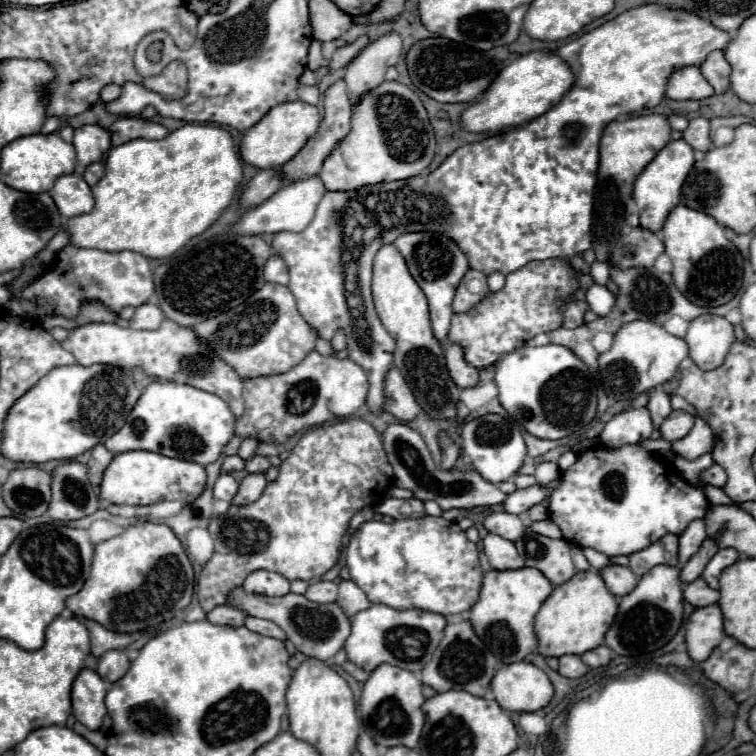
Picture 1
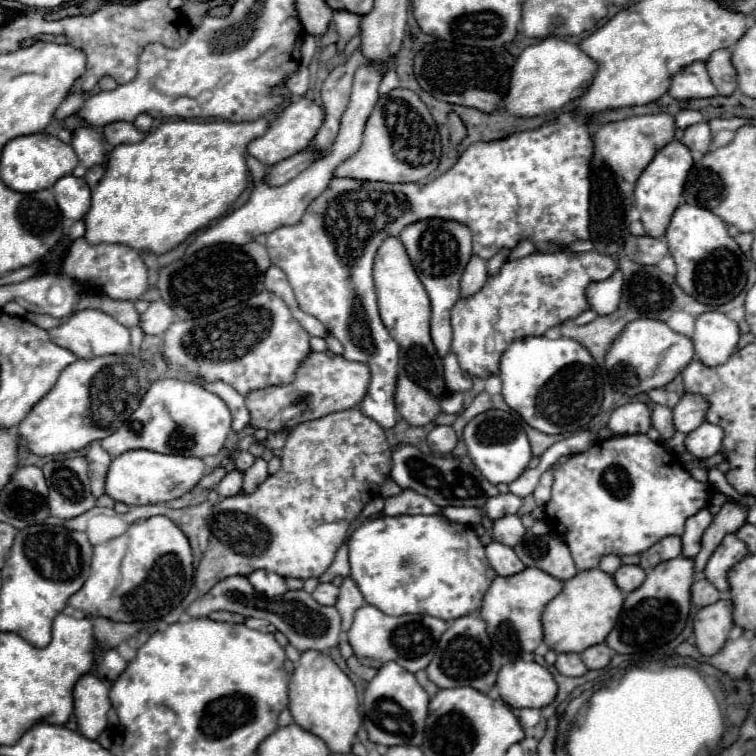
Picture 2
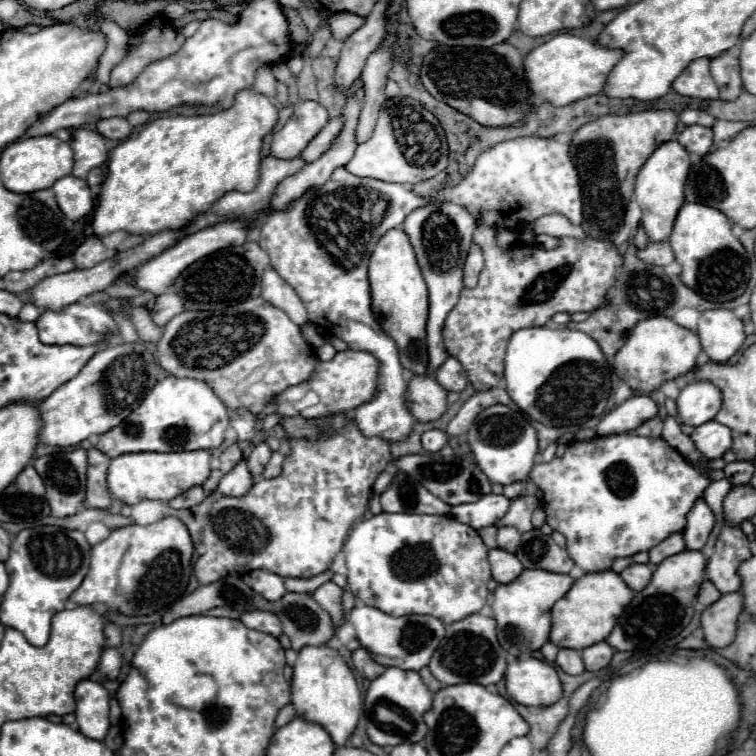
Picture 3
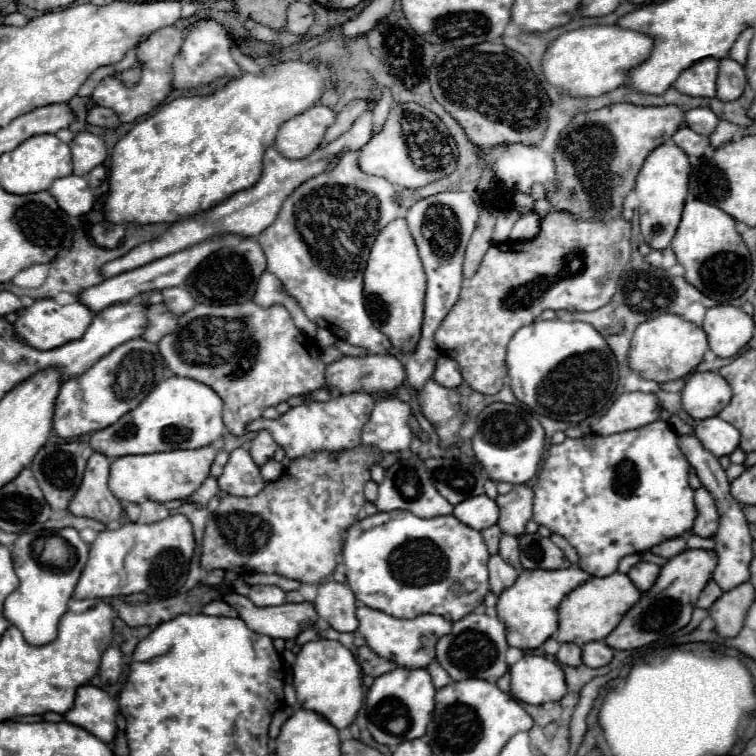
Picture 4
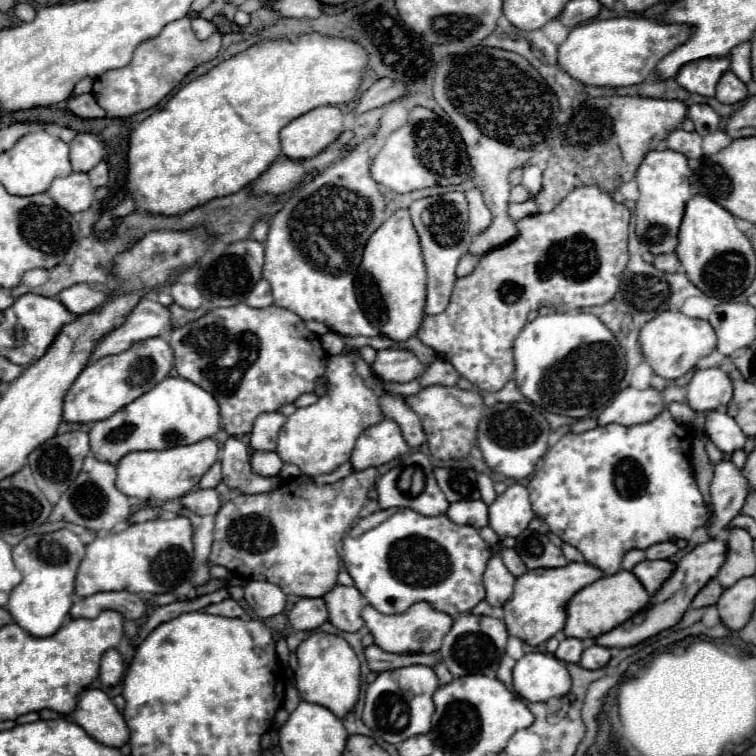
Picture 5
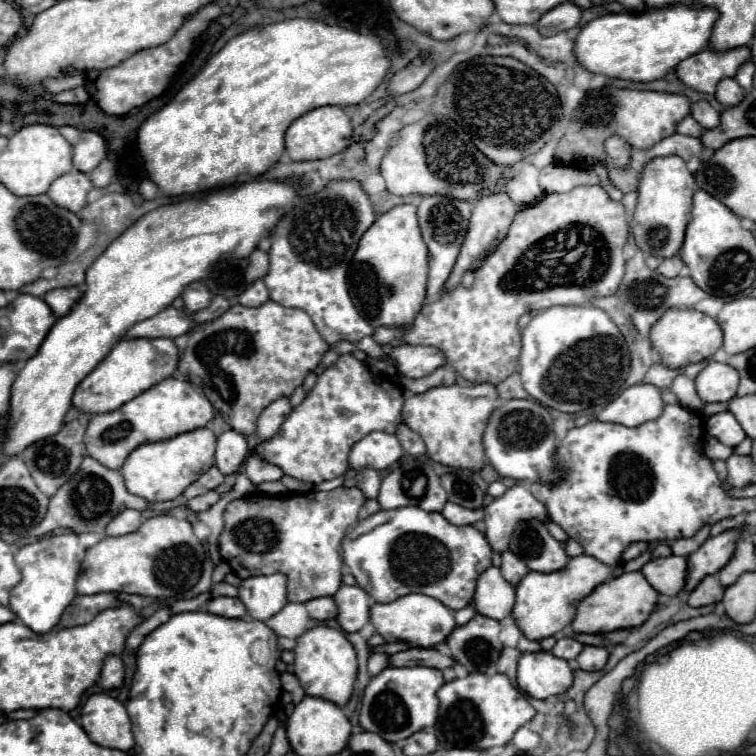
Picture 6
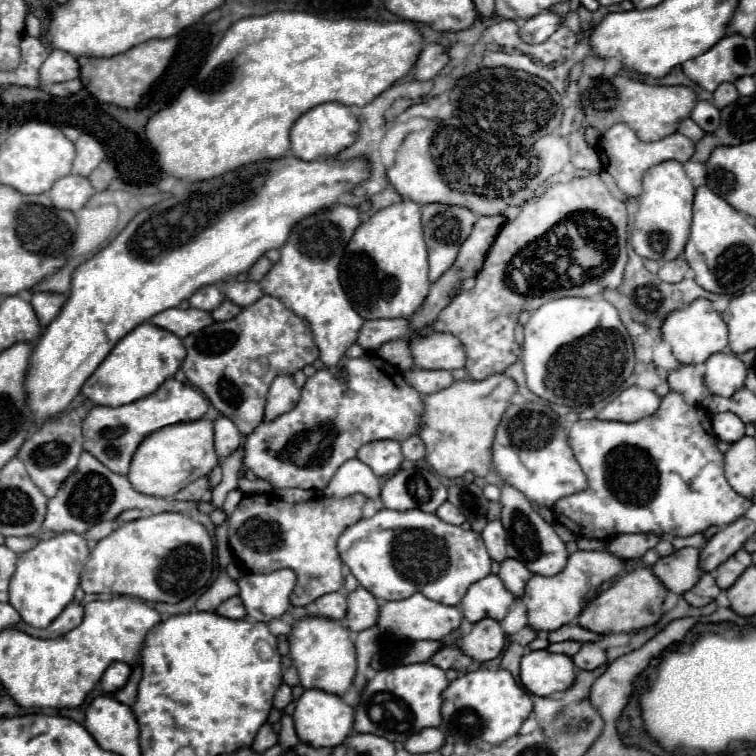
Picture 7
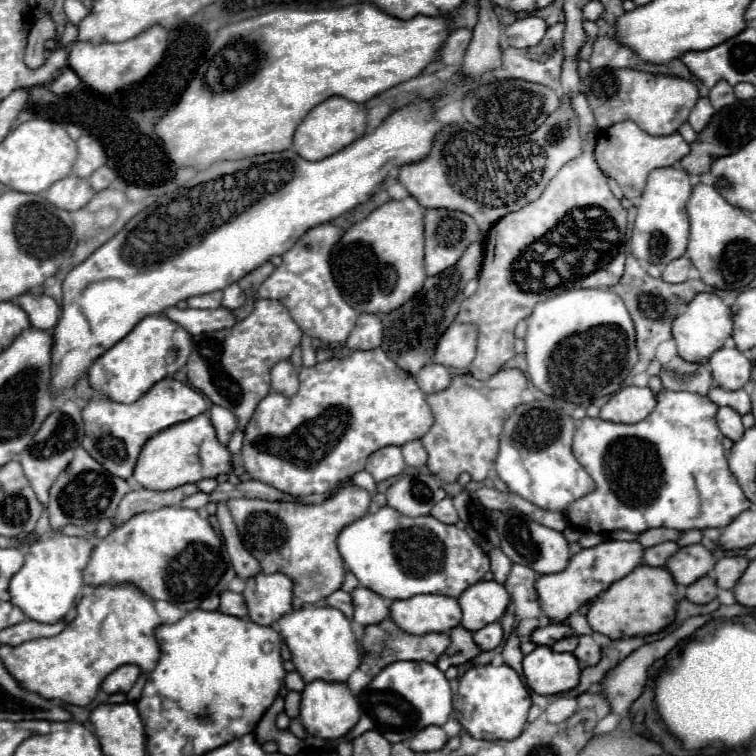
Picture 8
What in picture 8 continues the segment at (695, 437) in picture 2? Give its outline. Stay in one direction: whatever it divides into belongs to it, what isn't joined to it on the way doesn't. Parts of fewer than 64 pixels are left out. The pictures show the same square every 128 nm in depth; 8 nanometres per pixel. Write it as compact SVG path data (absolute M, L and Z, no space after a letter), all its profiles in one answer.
M722 406L720 412L718 412L718 416L716 416L716 420L718 420L720 432L722 432L726 438L730 438L730 440L734 440L734 442L742 438L744 426L742 426L742 418L740 418L740 414L738 414L736 410L732 410L732 408L728 408L728 406Z

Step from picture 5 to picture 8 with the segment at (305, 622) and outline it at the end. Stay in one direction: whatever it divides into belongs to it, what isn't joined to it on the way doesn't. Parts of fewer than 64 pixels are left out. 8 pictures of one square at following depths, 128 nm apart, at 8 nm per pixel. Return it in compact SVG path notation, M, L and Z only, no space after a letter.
M336 590L326 598L326 604L332 608L338 608L340 612L346 614L346 618L352 618L354 614L354 606L352 606L352 596L344 590Z

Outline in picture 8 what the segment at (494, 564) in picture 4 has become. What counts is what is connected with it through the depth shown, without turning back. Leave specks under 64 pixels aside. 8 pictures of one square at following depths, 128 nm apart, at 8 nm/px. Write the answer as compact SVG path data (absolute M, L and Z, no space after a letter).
M488 580L470 586L462 592L458 602L462 608L462 626L476 632L502 618L510 604L510 596L506 596L506 588L502 584Z

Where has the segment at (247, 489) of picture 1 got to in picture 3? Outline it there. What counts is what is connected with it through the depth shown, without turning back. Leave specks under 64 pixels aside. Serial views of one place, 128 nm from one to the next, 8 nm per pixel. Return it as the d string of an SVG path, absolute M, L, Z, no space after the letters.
M266 442L256 444L256 448L252 450L252 454L250 454L250 458L248 458L248 468L250 468L250 472L252 472L254 476L262 474L264 466L266 466L268 460L270 460L270 454L272 454L272 450L270 450L270 446L268 446Z

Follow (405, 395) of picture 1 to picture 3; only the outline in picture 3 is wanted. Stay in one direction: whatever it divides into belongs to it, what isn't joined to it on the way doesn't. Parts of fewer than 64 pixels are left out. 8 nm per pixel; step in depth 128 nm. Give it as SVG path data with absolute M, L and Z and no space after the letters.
M412 376L408 382L410 412L420 422L438 420L448 408L446 394L448 392L432 376Z

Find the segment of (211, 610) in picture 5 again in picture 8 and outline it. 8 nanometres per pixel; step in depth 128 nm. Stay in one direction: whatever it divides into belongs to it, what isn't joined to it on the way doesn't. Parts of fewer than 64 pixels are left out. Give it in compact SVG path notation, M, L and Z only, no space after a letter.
M230 590L220 594L220 610L224 614L232 614L232 616L238 616L238 618L246 618L248 616L248 608L246 608L244 596L236 594L236 592L230 592Z

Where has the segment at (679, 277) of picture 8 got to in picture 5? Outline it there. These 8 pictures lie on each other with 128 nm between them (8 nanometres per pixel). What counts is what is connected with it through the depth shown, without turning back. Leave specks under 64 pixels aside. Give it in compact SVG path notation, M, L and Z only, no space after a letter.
M674 252L672 254L662 254L662 256L656 256L654 266L658 270L662 270L662 272L678 272L680 260L678 260L678 256Z

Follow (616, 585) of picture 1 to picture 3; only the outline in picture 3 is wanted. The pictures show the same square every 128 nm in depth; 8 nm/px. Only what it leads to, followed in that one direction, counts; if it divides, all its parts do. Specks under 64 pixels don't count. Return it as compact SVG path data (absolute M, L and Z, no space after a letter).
M632 564L630 568L626 568L626 572L622 572L622 580L634 590L640 592L642 588L646 588L646 584L652 580L652 566L648 564Z

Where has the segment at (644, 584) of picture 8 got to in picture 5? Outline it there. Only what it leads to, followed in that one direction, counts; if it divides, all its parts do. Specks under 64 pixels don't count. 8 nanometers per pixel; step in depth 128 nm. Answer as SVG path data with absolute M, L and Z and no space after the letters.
M620 570L614 576L602 576L600 580L596 580L594 584L582 588L580 592L576 592L566 608L566 626L564 626L564 634L572 636L572 638L596 638L604 632L610 632L612 628L616 628L618 624L630 620L630 616L638 614L640 610L644 610L650 602L650 594L646 592L646 588L642 586L642 582L628 570Z

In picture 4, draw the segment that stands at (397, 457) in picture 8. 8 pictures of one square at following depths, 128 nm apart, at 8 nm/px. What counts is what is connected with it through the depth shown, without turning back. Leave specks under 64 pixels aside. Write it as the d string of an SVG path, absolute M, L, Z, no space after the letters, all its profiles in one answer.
M396 396L378 400L362 430L362 446L372 446L382 454L408 450L414 436L406 424L408 418L410 406L406 402L400 402Z

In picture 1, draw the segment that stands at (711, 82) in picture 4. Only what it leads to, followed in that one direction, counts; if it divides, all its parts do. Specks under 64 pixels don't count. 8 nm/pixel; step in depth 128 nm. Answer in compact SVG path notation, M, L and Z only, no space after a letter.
M686 66L676 70L666 88L666 96L672 100L702 100L714 94L714 88L706 82L698 66Z

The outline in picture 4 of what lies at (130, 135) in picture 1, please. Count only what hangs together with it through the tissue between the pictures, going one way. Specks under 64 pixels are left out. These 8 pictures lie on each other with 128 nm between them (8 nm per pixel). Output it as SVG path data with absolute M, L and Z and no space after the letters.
M102 106L88 108L86 120L92 126L104 126L104 128L114 128L114 126L120 124L118 116L114 116L114 112L110 112L110 108L102 108Z

